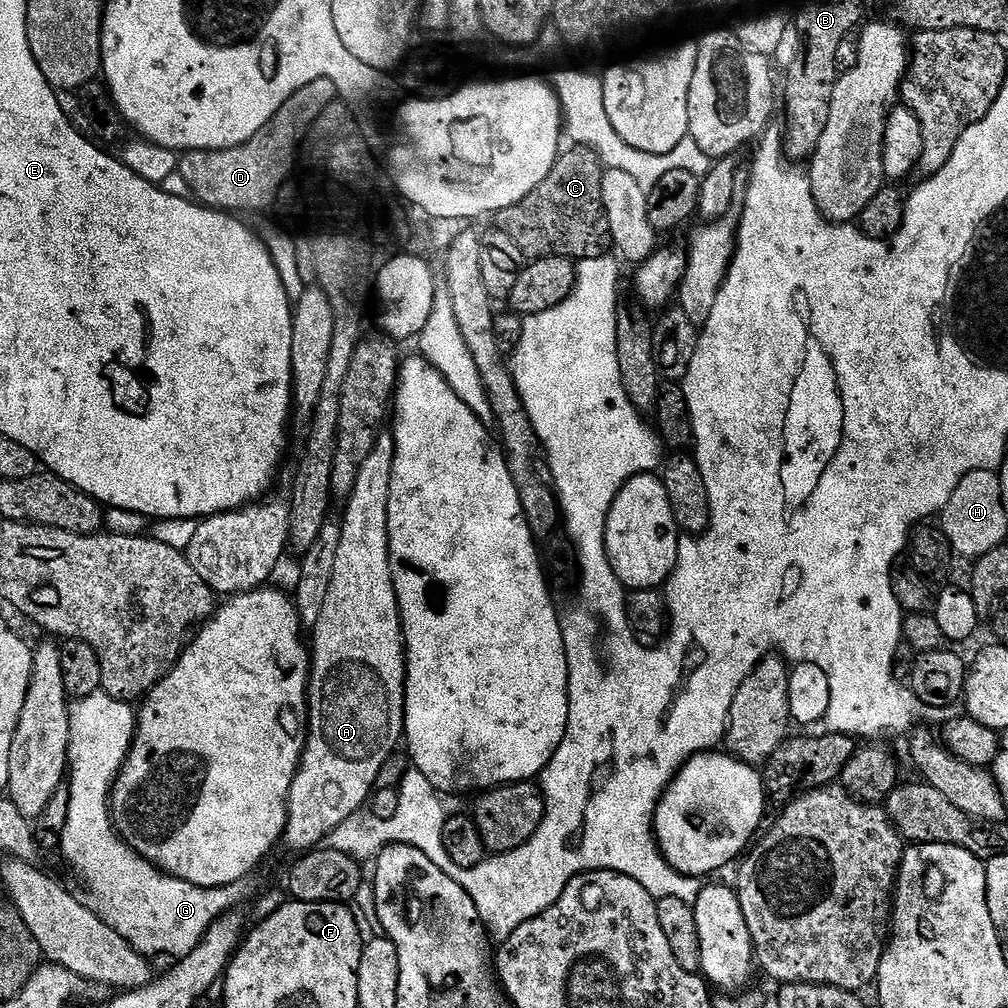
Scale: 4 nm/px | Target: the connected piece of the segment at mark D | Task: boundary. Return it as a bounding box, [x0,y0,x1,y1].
[178,80,337,214]

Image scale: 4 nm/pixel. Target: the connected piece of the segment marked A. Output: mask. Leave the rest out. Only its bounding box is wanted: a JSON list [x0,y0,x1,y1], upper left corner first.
[283,434,406,850]

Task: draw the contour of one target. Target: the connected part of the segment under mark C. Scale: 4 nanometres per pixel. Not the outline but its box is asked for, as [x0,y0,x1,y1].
[495,146,610,262]

